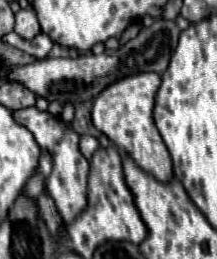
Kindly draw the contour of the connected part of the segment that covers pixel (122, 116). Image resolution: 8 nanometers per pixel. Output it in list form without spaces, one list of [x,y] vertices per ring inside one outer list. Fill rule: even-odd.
[[[142,72],[142,74],[126,76],[118,82],[110,84],[94,100],[92,122],[100,132],[104,132],[110,138],[112,144],[116,144],[120,150],[128,152],[142,170],[146,170],[160,182],[168,182],[172,178],[172,160],[170,160],[170,154],[162,142],[162,136],[154,124],[154,118],[152,118],[154,98],[156,98],[160,82],[162,82],[160,74]]]

